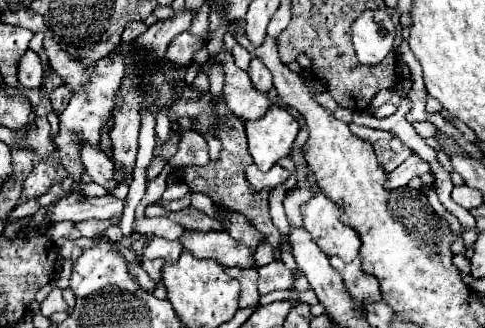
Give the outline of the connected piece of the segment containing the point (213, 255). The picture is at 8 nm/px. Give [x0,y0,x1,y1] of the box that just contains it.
[179,231,257,267]

